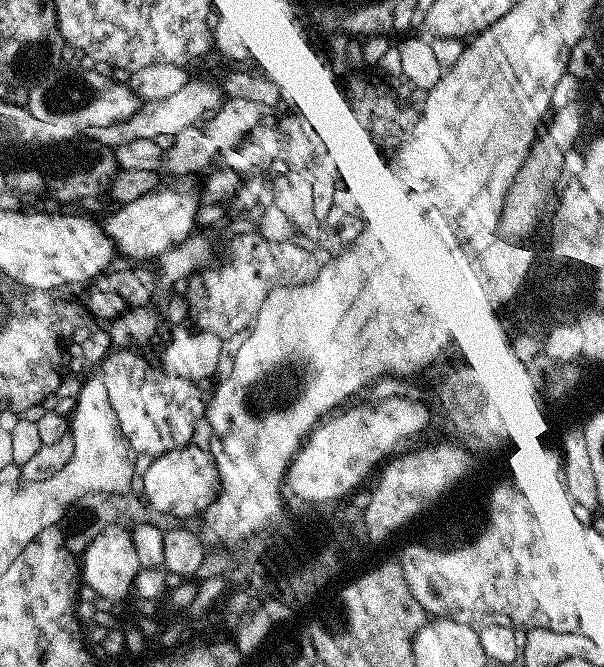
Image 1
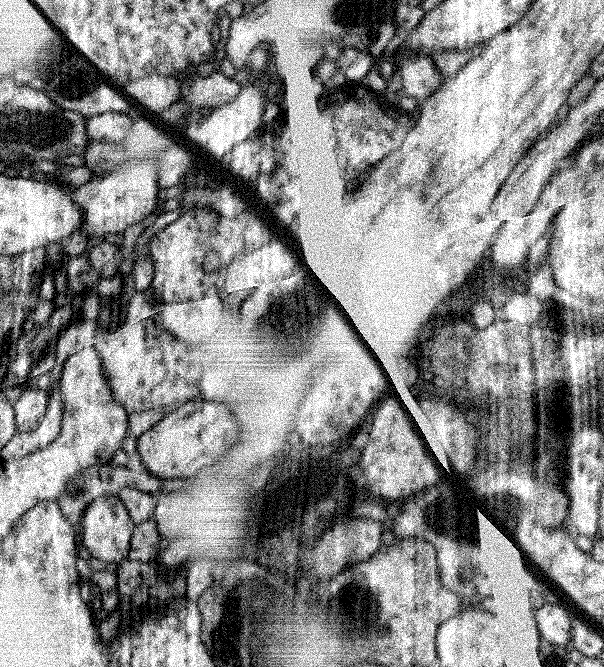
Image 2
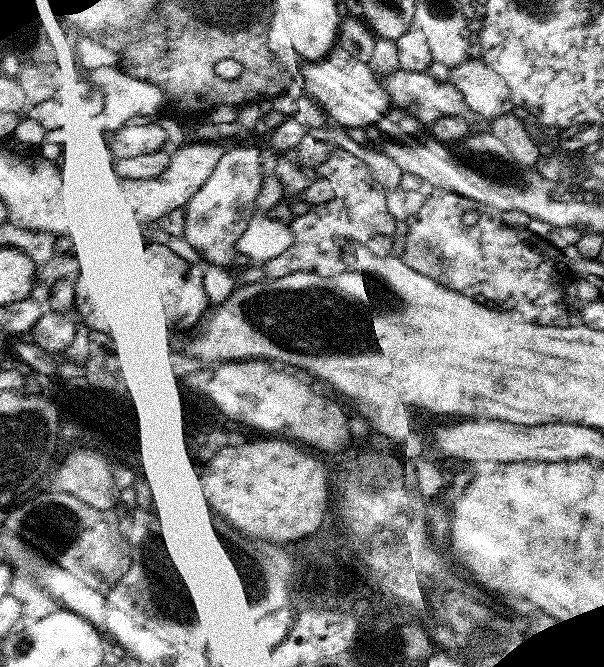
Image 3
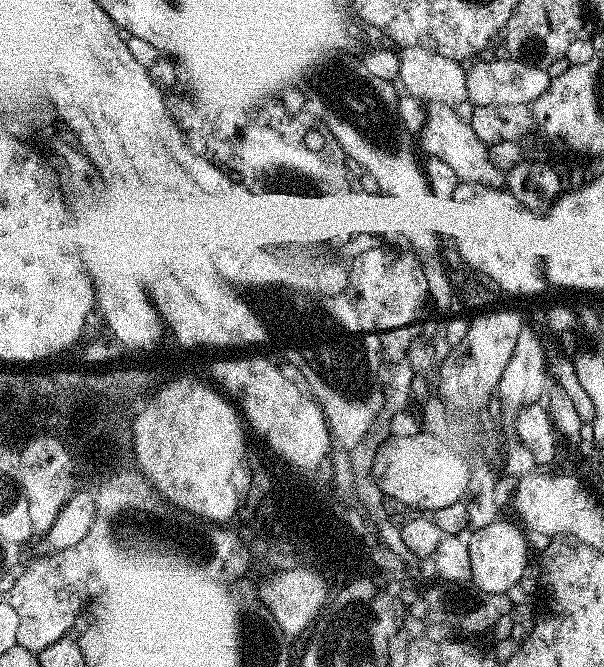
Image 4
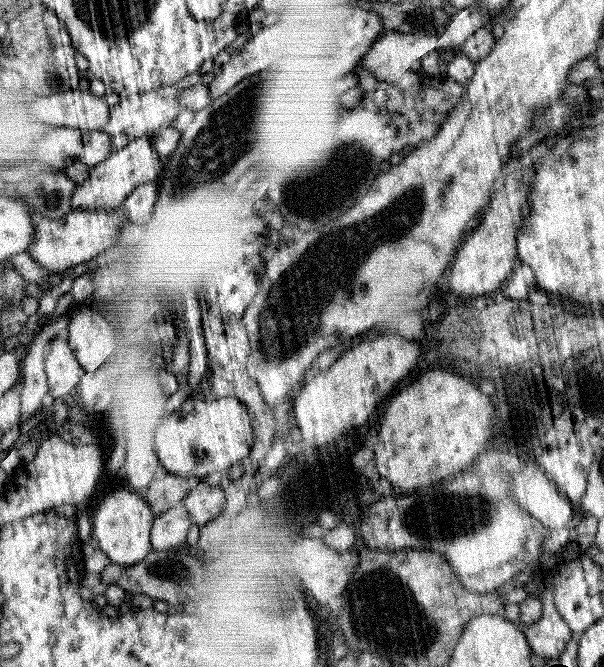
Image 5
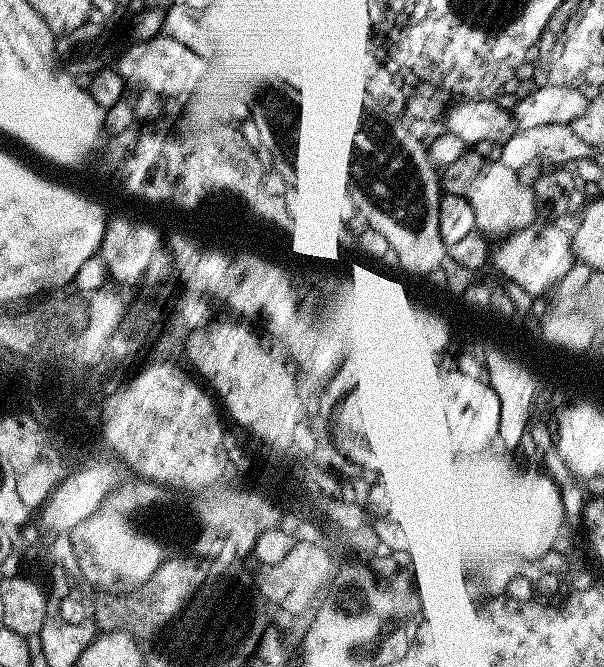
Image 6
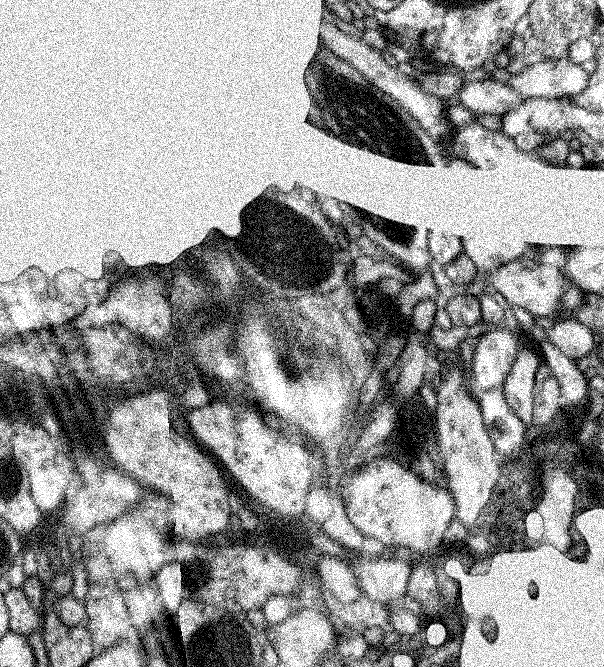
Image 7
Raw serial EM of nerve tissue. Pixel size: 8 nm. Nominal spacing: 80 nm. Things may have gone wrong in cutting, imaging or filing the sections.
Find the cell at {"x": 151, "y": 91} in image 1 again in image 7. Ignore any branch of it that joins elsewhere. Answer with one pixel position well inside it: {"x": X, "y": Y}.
{"x": 486, "y": 98}

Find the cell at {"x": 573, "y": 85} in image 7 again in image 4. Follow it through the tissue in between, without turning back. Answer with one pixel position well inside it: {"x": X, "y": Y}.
{"x": 502, "y": 82}

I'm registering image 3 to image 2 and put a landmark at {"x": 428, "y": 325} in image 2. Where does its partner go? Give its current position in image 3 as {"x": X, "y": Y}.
{"x": 386, "y": 437}

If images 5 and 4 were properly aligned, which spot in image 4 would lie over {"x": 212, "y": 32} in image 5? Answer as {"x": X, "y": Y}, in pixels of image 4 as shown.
{"x": 375, "y": 0}

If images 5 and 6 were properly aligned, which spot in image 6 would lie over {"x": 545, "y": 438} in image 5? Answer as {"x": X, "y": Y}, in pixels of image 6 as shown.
{"x": 53, "y": 444}

